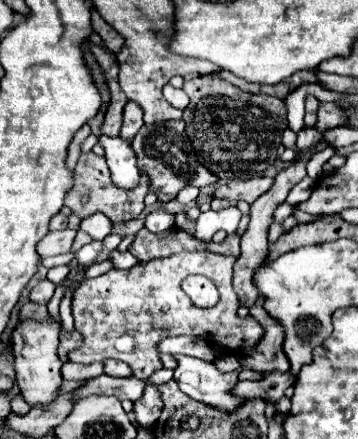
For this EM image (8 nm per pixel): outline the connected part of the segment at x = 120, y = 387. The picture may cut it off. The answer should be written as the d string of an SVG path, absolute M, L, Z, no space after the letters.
M102 374L102 376L98 376L98 378L92 378L92 380L88 380L80 390L76 390L74 394L76 394L76 398L74 398L74 402L78 400L78 398L82 398L82 396L88 396L88 394L104 394L104 396L116 396L118 400L138 400L140 396L142 396L142 392L144 392L144 386L146 386L146 382L144 380L138 380L136 376L130 376L130 378L112 378L112 376L106 376L106 374Z

